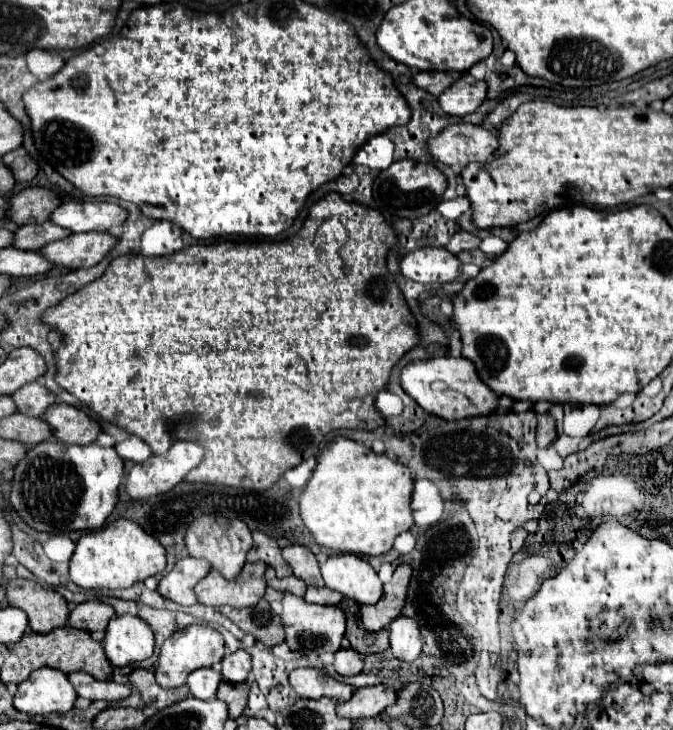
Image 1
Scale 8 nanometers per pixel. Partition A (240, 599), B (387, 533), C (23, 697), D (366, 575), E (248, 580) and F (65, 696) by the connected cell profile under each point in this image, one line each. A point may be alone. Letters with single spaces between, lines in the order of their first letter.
A E
B
C F
D

